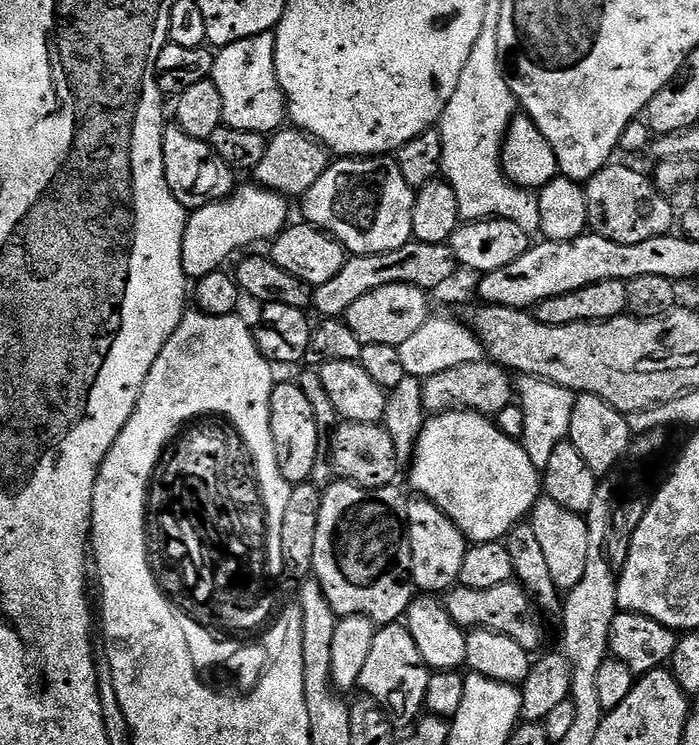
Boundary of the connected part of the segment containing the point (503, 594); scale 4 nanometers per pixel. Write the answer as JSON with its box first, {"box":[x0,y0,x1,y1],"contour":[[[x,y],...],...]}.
{"box":[446,583,545,654],"contour":[[[519,583],[490,586],[490,590],[470,590],[457,586],[447,593],[446,607],[450,618],[463,630],[485,628],[491,632],[506,634],[506,638],[514,638],[514,642],[518,642],[518,646],[522,646],[529,654],[535,653],[535,648],[544,640],[545,617],[536,616],[536,604],[528,595],[527,589]]]}

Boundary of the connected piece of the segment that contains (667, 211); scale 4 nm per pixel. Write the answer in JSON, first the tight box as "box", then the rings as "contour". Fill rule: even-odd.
{"box":[584,164,678,244],"contour":[[[607,164],[602,171],[594,174],[594,178],[587,180],[584,193],[589,229],[595,235],[610,238],[610,242],[633,244],[667,236],[678,220],[677,209],[672,209],[668,201],[671,199],[657,188],[655,179],[651,175],[643,176],[638,169],[628,164]]]}

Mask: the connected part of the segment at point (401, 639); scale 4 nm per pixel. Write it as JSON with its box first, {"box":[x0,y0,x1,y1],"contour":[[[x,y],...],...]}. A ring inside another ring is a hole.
{"box":[358,622,432,721],"contour":[[[400,622],[385,624],[377,627],[374,647],[362,670],[358,688],[365,697],[377,702],[389,717],[415,721],[425,711],[426,686],[430,686],[432,673],[419,654],[418,645],[408,627]]]}

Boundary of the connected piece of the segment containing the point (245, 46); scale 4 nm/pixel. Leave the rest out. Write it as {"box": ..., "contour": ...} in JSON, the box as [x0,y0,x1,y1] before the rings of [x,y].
{"box":[210,32,288,134],"contour":[[[263,32],[254,38],[242,38],[215,53],[210,79],[222,94],[224,124],[234,130],[254,130],[275,134],[285,127],[288,101],[276,73],[276,34]]]}

